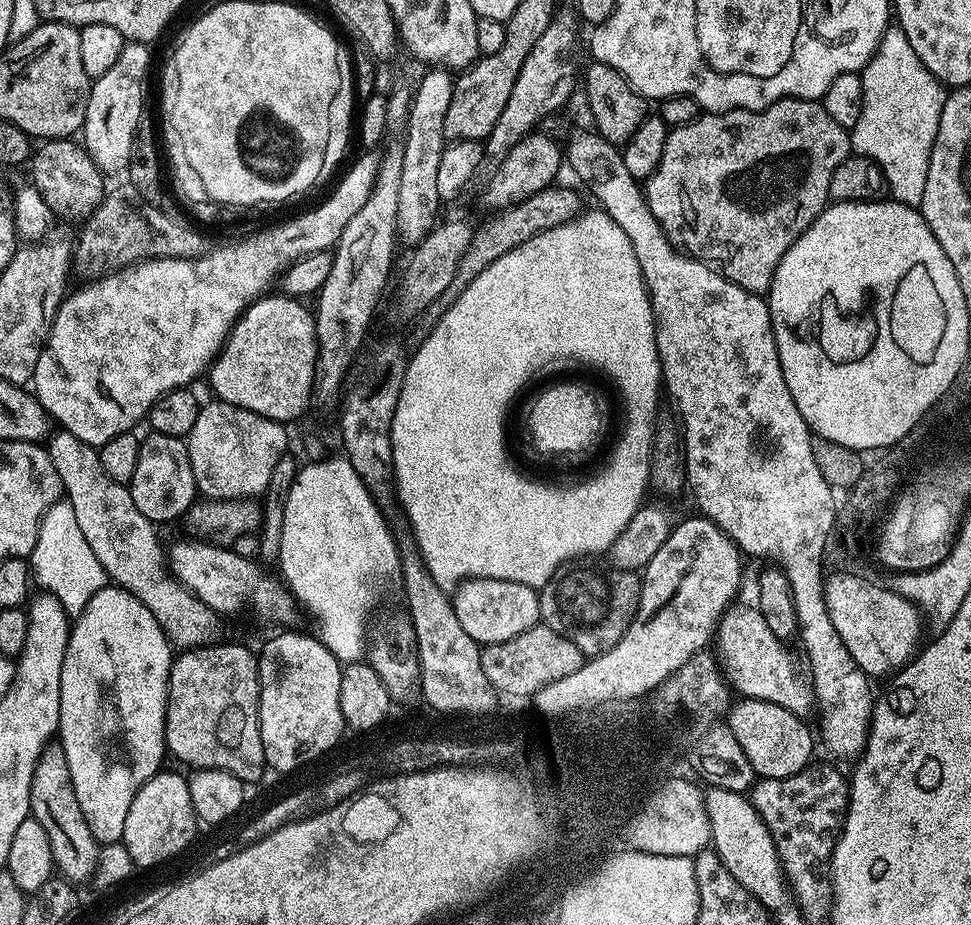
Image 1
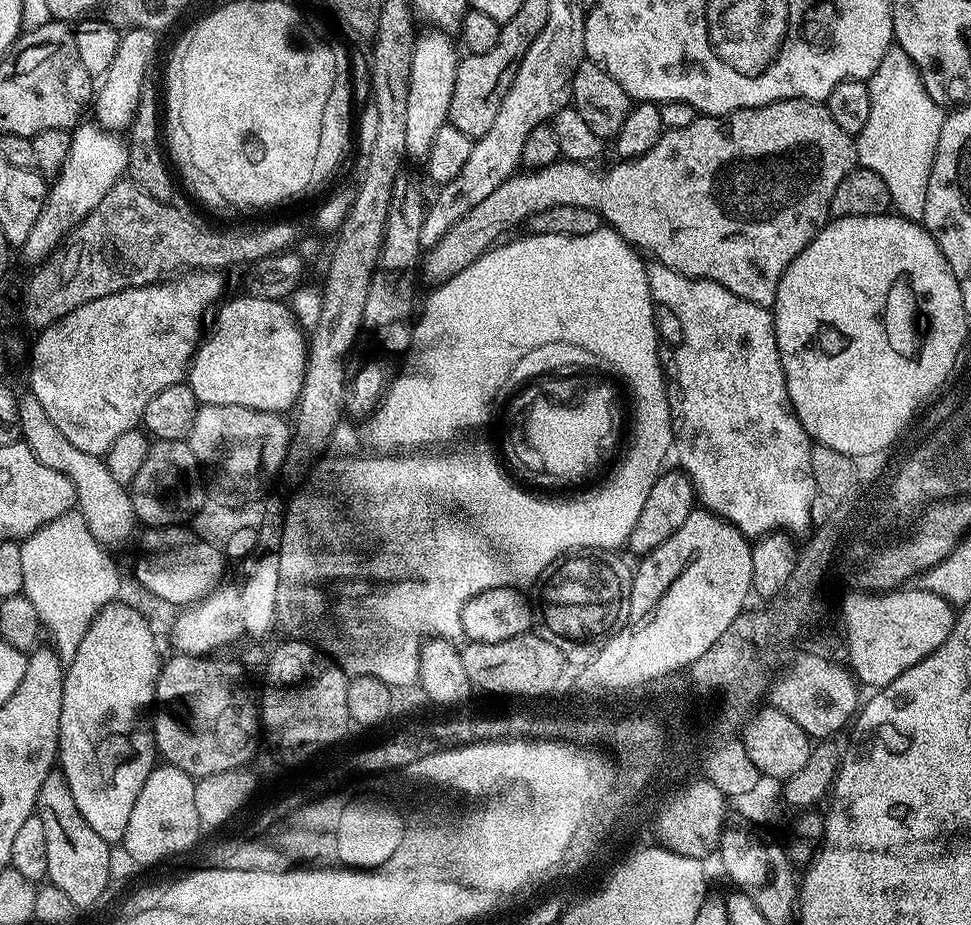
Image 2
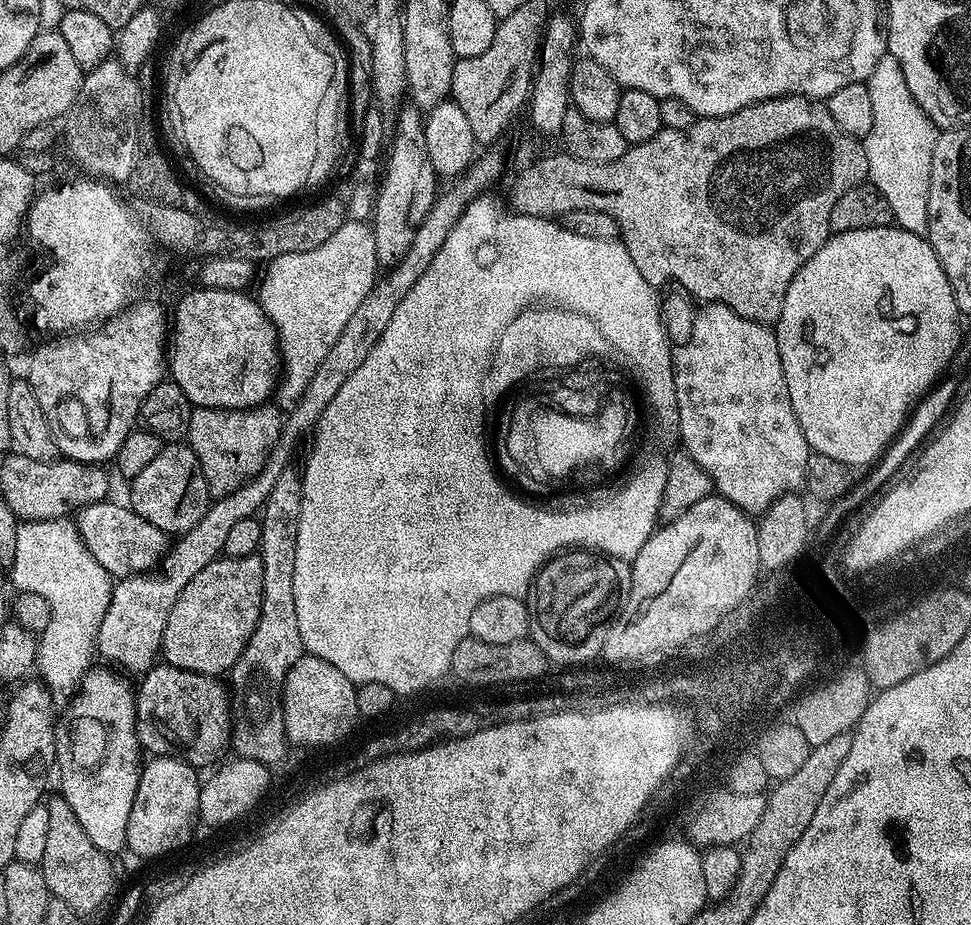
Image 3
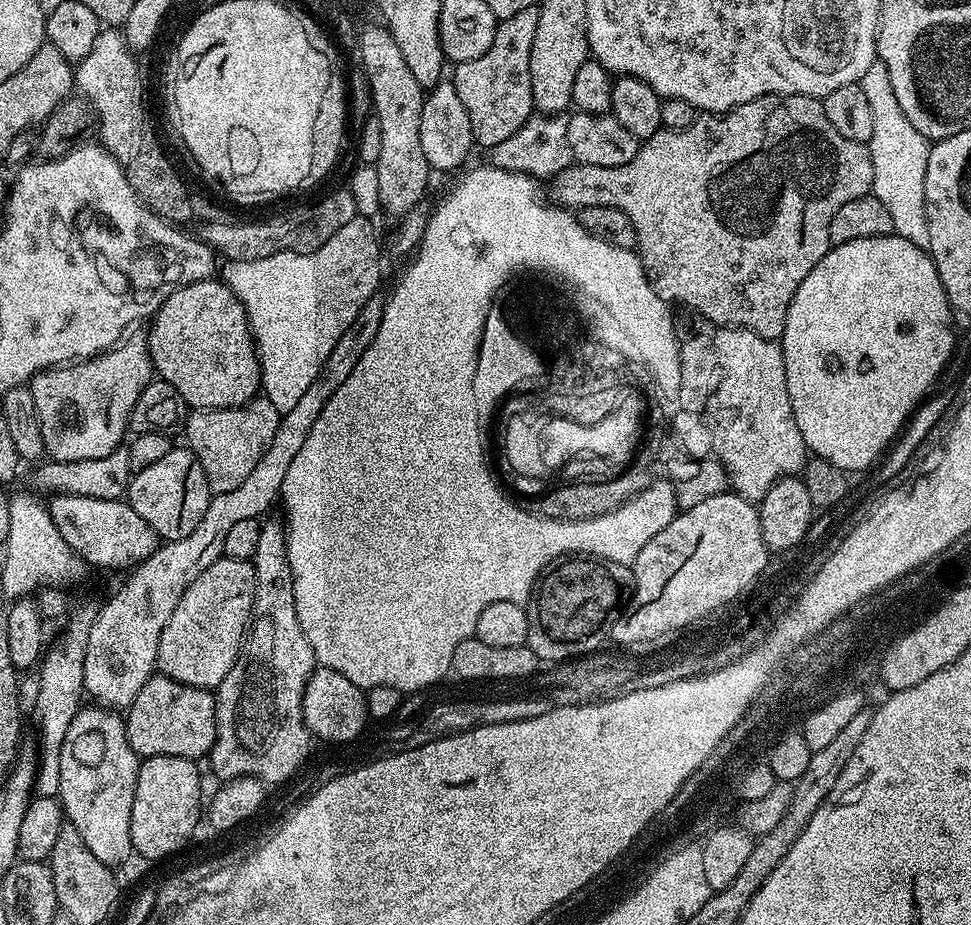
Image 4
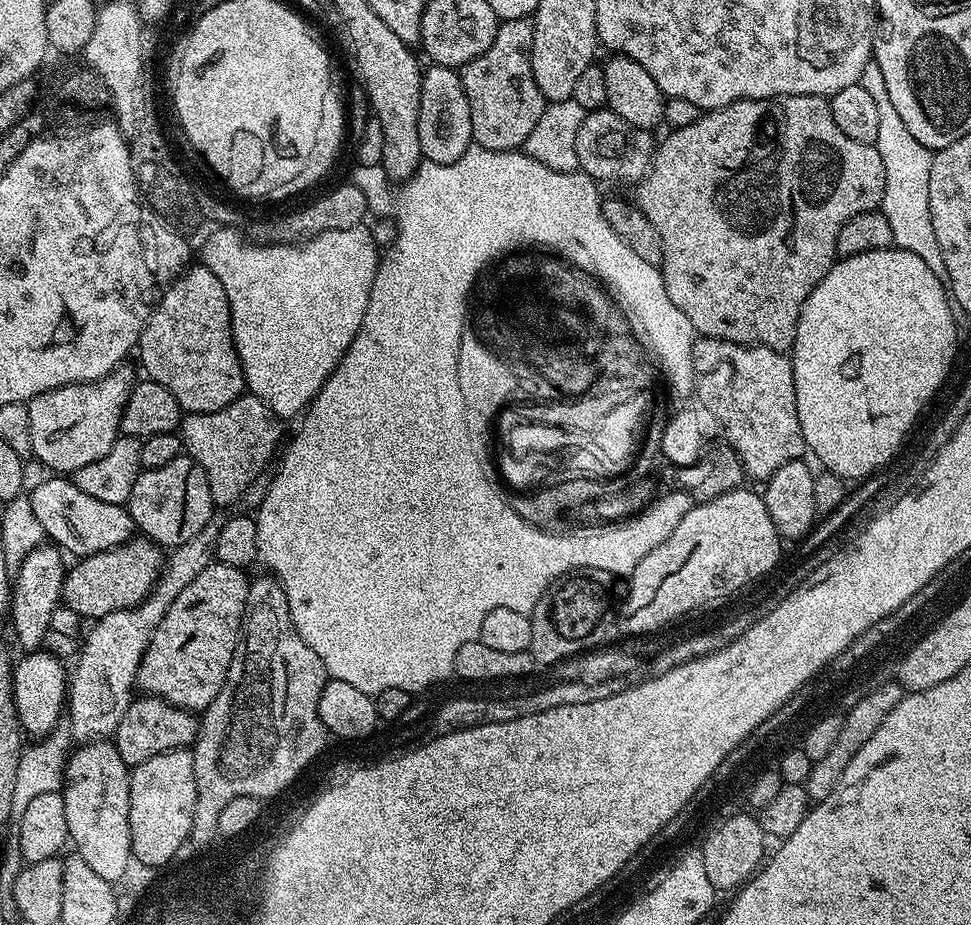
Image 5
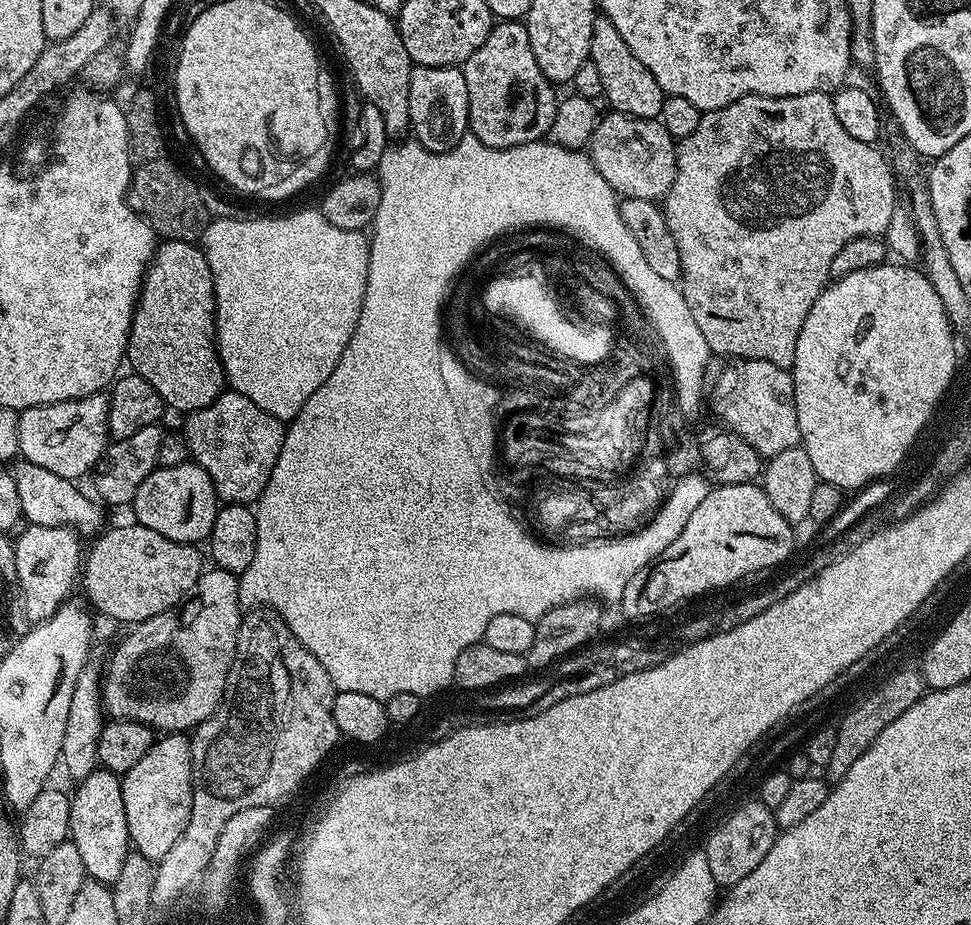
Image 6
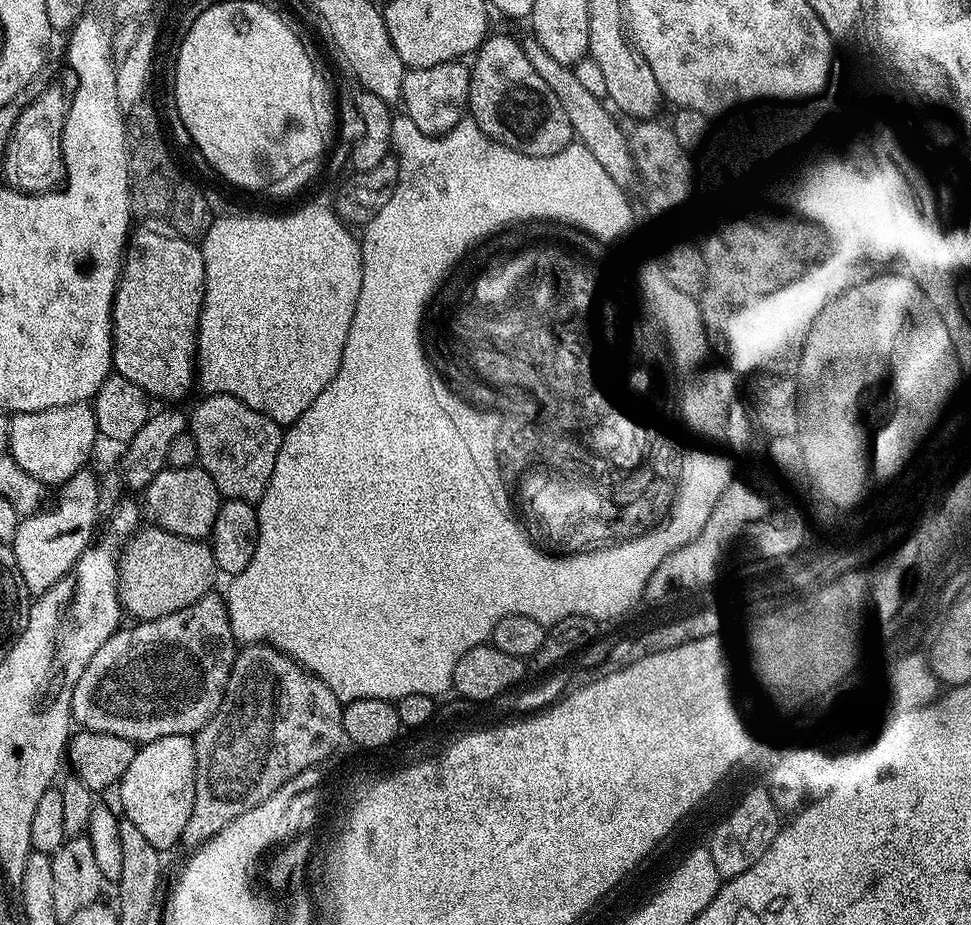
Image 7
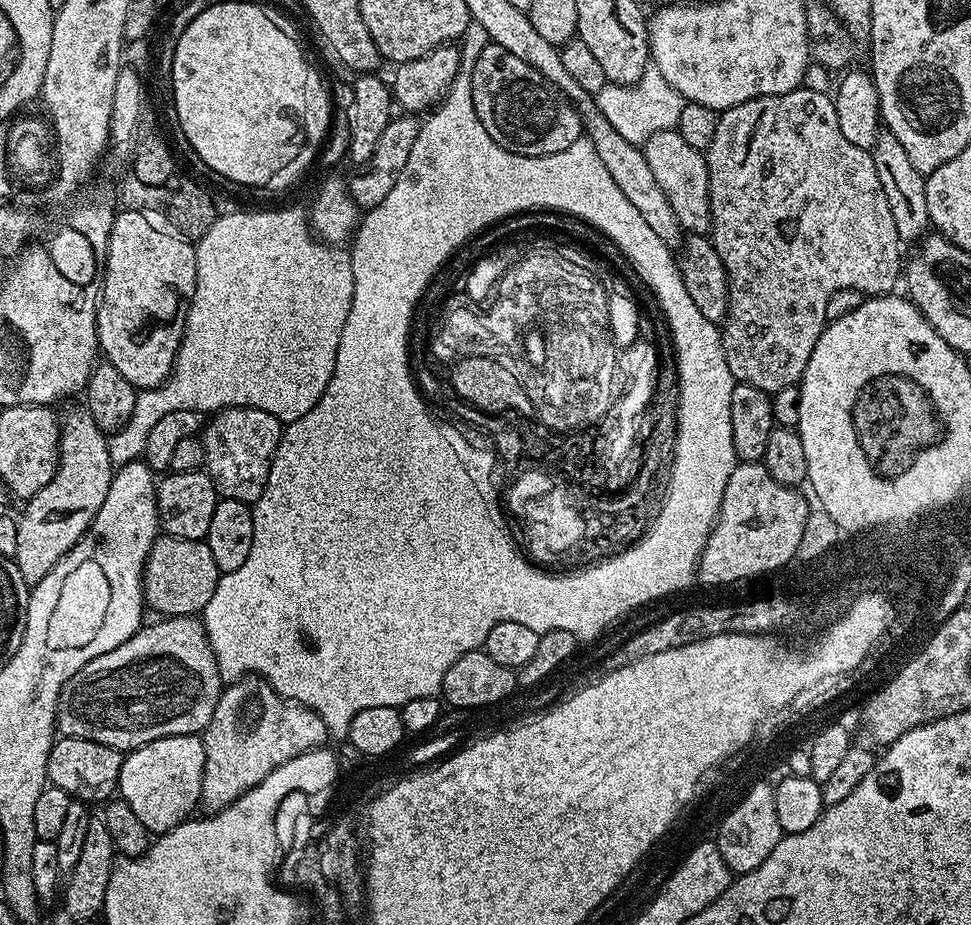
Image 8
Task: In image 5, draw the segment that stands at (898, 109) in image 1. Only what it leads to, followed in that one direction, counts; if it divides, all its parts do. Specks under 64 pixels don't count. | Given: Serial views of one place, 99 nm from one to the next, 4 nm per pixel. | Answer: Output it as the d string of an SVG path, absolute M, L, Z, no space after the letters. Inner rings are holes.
M870 62L862 70L860 82L866 86L866 91L874 98L878 105L878 138L875 145L878 154L882 154L882 170L886 174L886 186L884 187L884 202L882 211L886 222L890 222L890 231L894 234L892 239L895 247L902 250L910 250L910 254L918 254L930 270L938 277L947 277L946 262L942 262L942 250L938 250L938 238L934 238L934 222L930 218L930 166L934 155L933 149L922 146L910 130L906 130L906 122L902 122L898 110L894 110L894 102L890 102L890 93L886 90L886 78L882 78L882 70L878 70L875 62Z

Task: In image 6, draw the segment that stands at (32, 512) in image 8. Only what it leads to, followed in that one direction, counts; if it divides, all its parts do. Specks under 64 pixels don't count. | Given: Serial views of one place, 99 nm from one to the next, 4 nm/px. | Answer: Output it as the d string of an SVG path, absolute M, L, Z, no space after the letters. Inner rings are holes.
M28 524L20 537L15 537L18 603L24 607L25 621L40 624L50 618L69 599L72 583L82 572L81 537L63 526Z

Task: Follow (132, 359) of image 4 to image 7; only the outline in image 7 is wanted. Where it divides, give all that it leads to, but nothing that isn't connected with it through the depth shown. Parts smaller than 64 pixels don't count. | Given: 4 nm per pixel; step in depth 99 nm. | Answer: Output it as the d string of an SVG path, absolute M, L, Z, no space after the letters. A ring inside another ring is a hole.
M81 402L79 404L67 404L66 406L58 406L50 410L38 410L37 412L17 412L10 419L10 438L8 439L7 455L14 458L14 462L18 462L18 466L22 466L22 470L26 470L26 474L30 474L34 478L38 478L41 484L45 486L59 486L64 481L70 479L75 472L81 471L85 467L84 464L88 460L88 455L92 452L92 447L95 446L96 440L98 441L98 433L96 431L96 419L92 413L91 407L87 403Z

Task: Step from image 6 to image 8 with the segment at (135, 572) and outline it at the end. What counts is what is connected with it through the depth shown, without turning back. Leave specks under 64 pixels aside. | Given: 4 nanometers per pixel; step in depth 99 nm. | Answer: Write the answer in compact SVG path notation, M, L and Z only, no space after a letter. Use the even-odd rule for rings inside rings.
M161 534L156 537L148 562L144 565L144 599L147 607L161 617L196 616L214 598L222 573L204 540L183 540Z

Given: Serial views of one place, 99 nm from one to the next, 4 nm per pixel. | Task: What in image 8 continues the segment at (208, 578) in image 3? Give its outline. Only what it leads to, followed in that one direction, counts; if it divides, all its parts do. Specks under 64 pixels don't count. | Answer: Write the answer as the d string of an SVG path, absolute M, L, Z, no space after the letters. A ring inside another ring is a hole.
M169 616L157 619L157 621L157 624L145 623L129 640L122 642L122 646L114 646L114 650L86 662L86 666L82 666L82 670L78 670L78 674L74 674L74 678L63 693L62 699L56 703L56 726L60 736L82 738L90 742L102 742L102 746L117 748L119 752L127 754L134 751L135 748L141 748L150 742L154 742L158 738L194 736L203 733L210 722L210 718L214 718L214 710L218 706L222 691L218 662L214 658L214 650L210 646L206 630L196 616Z

